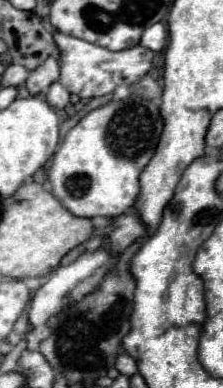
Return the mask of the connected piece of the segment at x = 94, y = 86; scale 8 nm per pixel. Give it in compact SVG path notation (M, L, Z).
M55 33L53 39L55 39L59 53L61 53L61 57L59 57L59 63L61 63L59 83L69 93L77 93L81 99L109 95L119 85L133 85L143 75L149 73L151 63L153 63L153 51L149 51L141 45L125 49L125 51L109 51L105 47L87 43L83 39L77 39L77 37L71 37L65 33Z

